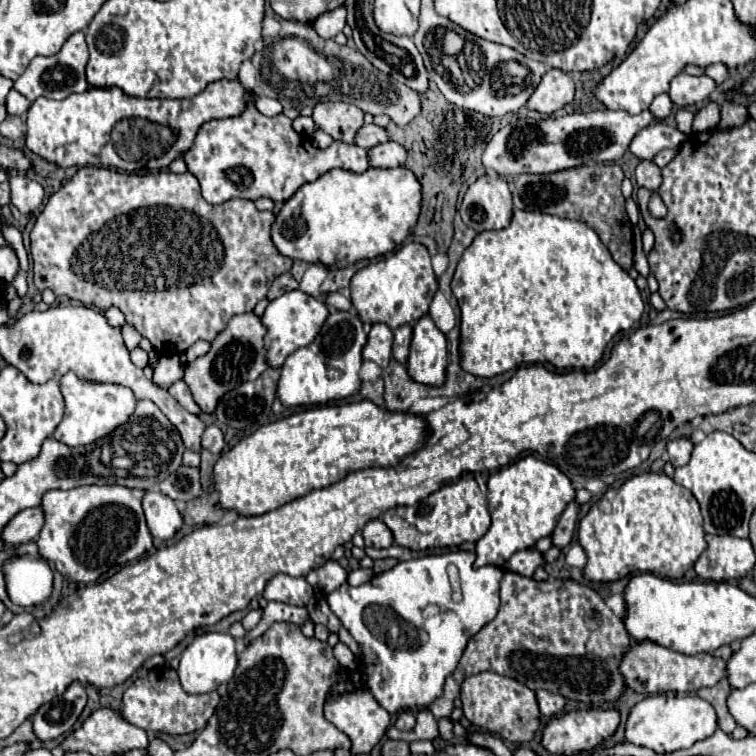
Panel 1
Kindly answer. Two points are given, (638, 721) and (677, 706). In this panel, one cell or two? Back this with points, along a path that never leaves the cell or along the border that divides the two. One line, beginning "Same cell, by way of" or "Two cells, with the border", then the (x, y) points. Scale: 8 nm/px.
Same cell, by way of (635, 717), (660, 707)

